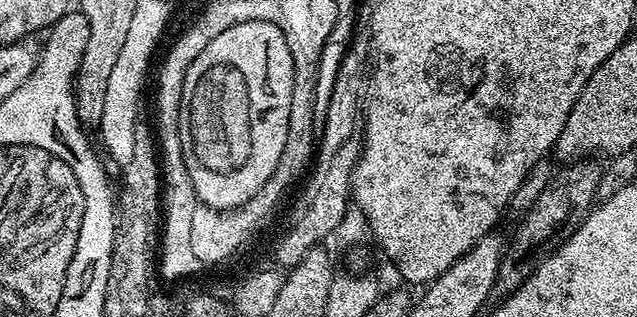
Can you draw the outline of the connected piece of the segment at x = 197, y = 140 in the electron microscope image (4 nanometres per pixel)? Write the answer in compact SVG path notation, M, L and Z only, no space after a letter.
M255 21L235 23L235 27L227 27L195 55L195 63L187 67L187 75L183 79L182 103L179 107L179 142L182 144L182 161L186 165L194 193L198 202L216 210L228 211L246 205L258 191L268 186L275 167L279 167L279 159L283 155L283 147L287 143L287 127L291 119L291 95L293 85L293 65L291 51L287 49L287 39L284 33L273 23Z

